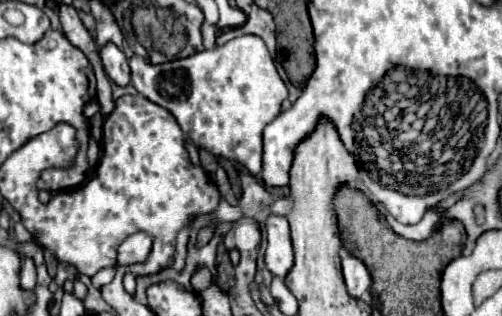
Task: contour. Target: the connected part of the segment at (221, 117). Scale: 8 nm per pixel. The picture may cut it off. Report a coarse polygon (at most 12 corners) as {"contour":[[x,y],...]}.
{"contour":[[256,36],[164,64],[132,86],[214,156],[262,170],[288,96]]}

